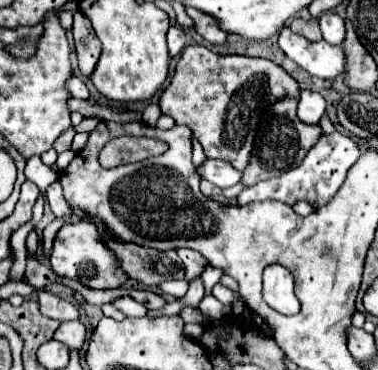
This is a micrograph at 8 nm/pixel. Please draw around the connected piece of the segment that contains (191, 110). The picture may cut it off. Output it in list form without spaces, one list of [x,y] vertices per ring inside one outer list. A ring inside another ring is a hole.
[[[187,45],[181,51],[179,63],[171,77],[171,83],[161,93],[159,105],[165,115],[171,115],[175,123],[189,125],[195,139],[203,145],[207,159],[225,159],[235,169],[243,171],[249,163],[257,125],[261,119],[261,107],[271,107],[283,97],[299,99],[299,85],[297,81],[277,63],[263,59],[263,57],[241,57],[241,55],[217,55],[203,45]]]

